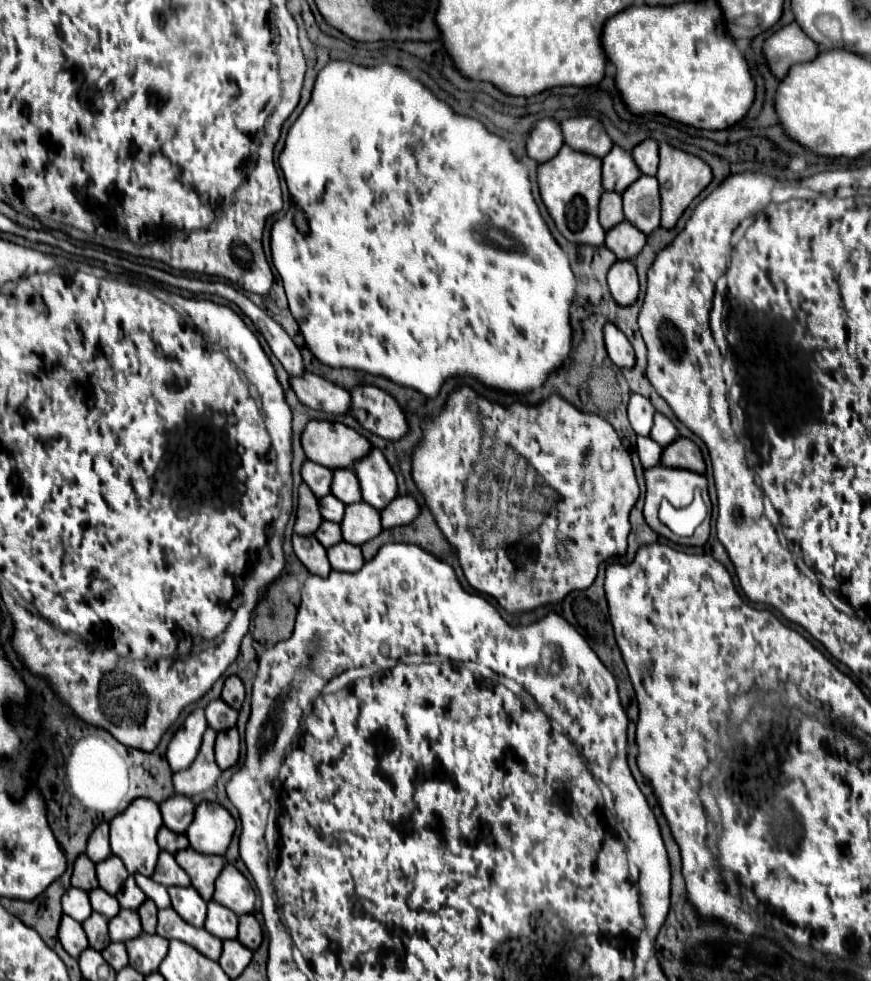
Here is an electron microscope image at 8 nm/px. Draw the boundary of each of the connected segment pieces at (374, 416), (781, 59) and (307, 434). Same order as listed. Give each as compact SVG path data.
M353 386L349 414L369 432L385 438L399 440L407 432L403 410L391 394L377 386Z
M795 22L777 30L763 44L765 64L777 80L783 80L793 64L813 60L817 52L817 44L809 36L805 36L805 32L801 32L799 24Z
M311 420L301 434L301 446L307 460L315 464L339 464L325 466L331 470L349 468L357 456L365 456L371 448L369 440L353 428L327 420Z

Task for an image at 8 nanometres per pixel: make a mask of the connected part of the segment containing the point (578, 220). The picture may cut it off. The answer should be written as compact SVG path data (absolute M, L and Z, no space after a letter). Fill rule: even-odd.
M563 146L559 154L541 164L537 170L537 184L543 204L547 206L549 216L553 218L557 230L573 244L601 246L605 242L605 230L597 220L599 198L603 194L601 186L601 160L589 154L581 154Z

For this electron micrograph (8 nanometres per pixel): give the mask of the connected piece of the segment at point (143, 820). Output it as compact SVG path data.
M149 798L133 800L125 812L121 812L111 820L111 852L123 860L129 874L143 874L143 876L153 874L157 856L161 852L155 840L161 826L163 826L163 820L161 820L159 806Z

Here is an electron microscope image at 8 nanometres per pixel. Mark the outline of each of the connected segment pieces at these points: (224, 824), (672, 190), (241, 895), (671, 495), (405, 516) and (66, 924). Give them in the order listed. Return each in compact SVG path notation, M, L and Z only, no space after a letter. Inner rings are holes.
M201 802L185 834L193 850L223 856L233 838L233 832L235 820L223 806L215 802Z
M659 144L659 172L657 172L657 180L659 180L659 190L661 190L661 226L663 228L675 228L677 220L683 216L685 208L693 202L693 198L705 190L711 182L711 168L699 160L697 156L691 156L687 152L675 150L669 144Z
M227 864L215 882L213 900L241 916L253 912L255 892L249 880L233 864Z
M655 466L655 468L649 468L645 470L645 484L647 484L647 494L645 494L645 508L643 508L643 514L645 514L645 522L651 526L651 530L655 530L657 534L665 536L667 540L671 542L677 542L677 544L685 544L685 546L703 546L709 538L709 528L707 528L707 522L703 522L695 534L691 538L681 538L681 536L675 536L665 524L659 522L657 518L657 510L659 510L659 504L663 498L669 500L671 506L689 506L691 500L693 500L693 490L695 488L707 488L707 480L695 472L685 472L685 470L675 470L675 468L665 468L665 466Z
M397 496L387 508L381 512L381 526L383 528L395 528L409 524L419 514L419 504L411 496Z
M63 916L61 918L61 926L59 926L59 940L63 944L63 948L67 950L69 956L77 958L87 946L87 936L85 930L81 928L81 924L77 920L73 920L71 916Z

